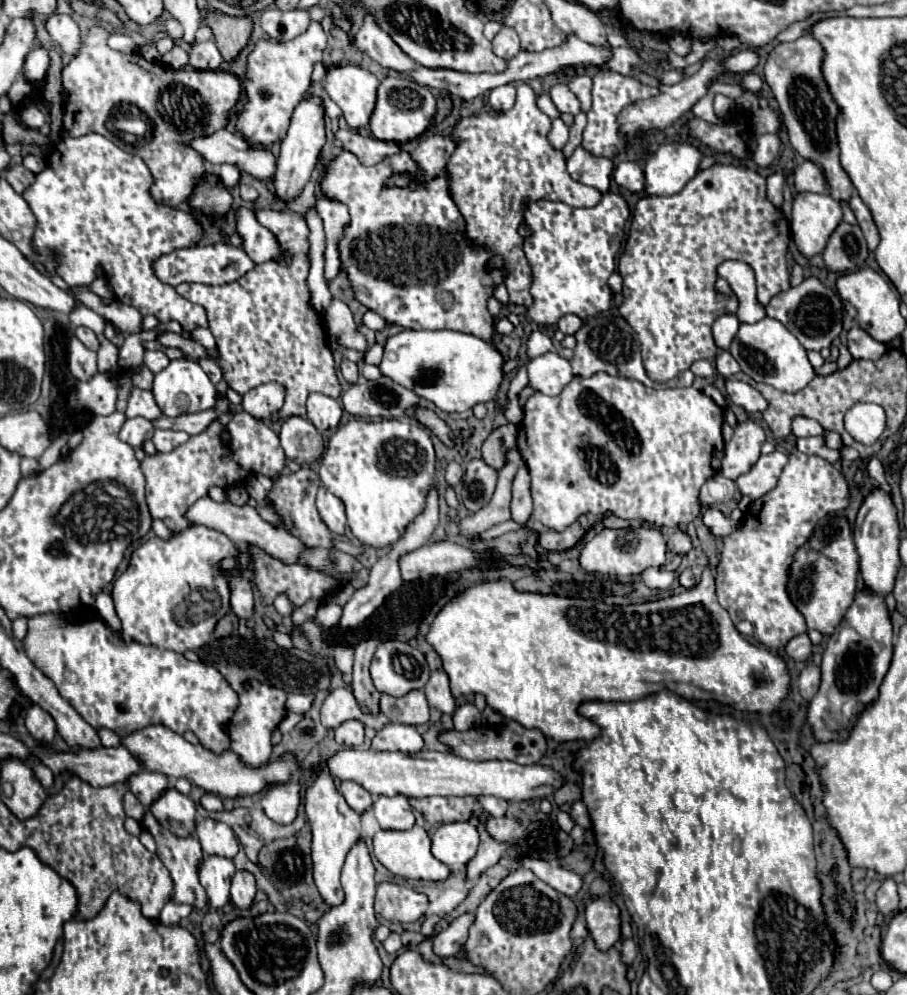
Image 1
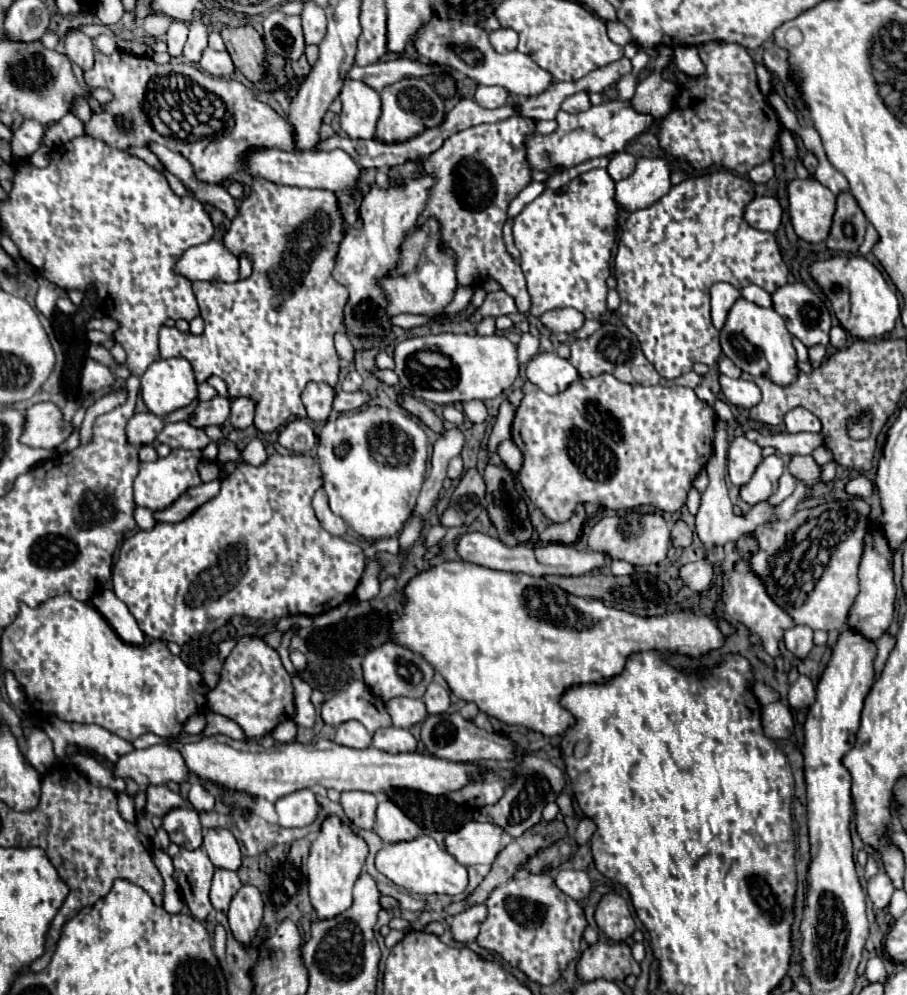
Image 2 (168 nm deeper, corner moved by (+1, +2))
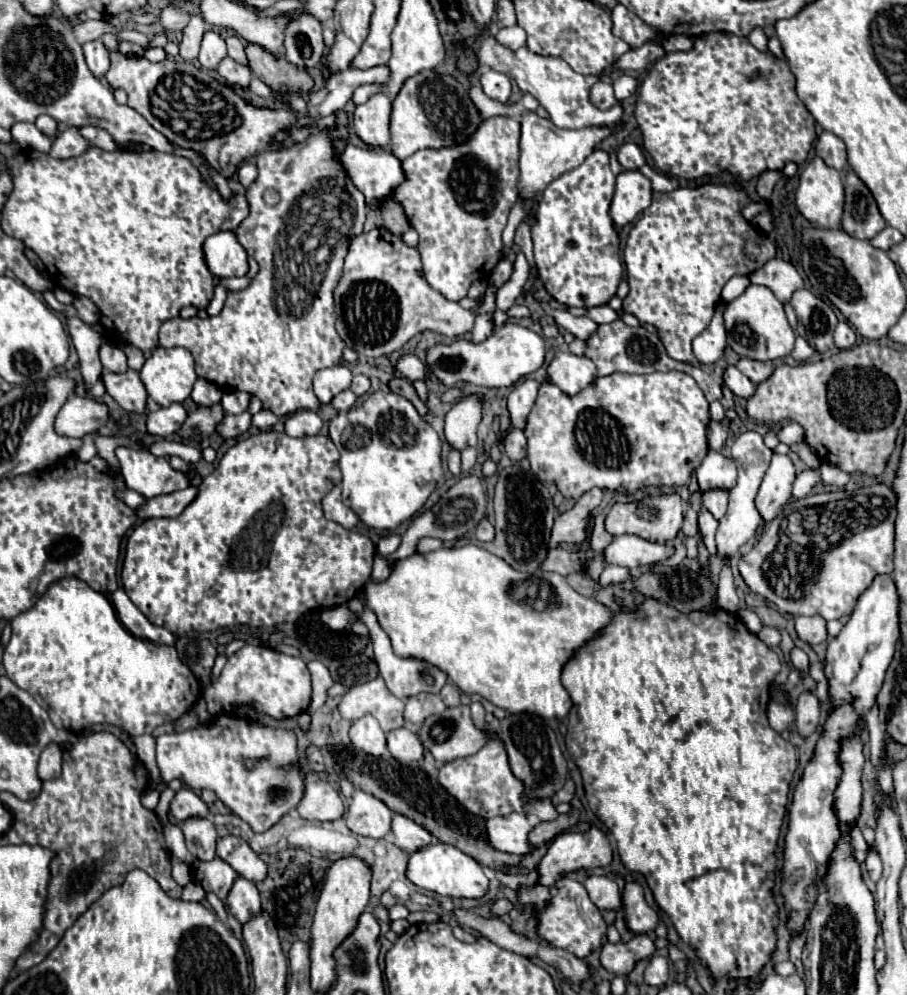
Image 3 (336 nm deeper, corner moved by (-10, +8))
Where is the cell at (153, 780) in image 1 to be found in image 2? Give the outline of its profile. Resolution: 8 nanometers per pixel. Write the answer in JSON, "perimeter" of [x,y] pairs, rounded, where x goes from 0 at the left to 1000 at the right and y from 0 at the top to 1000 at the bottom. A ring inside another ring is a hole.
{"perimeter":[[[163,790],[161,792],[161,800],[163,800],[161,816],[165,820],[176,820],[179,822],[187,814],[205,810],[205,804],[196,796],[185,794],[183,790]]]}

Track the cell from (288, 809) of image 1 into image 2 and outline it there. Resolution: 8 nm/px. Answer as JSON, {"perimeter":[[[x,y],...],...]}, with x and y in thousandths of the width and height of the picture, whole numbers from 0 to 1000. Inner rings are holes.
{"perimeter":[[[329,794],[304,806],[304,816],[309,820],[309,830],[335,832],[344,828],[353,818],[353,808],[344,794]]]}

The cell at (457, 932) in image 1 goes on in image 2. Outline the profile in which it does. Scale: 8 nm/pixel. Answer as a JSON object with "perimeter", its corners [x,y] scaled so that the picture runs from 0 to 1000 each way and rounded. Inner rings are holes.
{"perimeter":[[[525,909],[525,911],[503,919],[498,923],[498,939],[501,939],[501,943],[505,947],[509,947],[509,949],[525,945],[529,929],[536,925],[536,921],[538,921],[538,915],[536,915],[534,909]]]}

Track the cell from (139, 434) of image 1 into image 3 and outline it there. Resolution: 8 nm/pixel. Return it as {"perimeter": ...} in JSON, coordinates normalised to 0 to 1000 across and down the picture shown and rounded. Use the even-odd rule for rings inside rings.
{"perimeter":[[[189,406],[184,410],[175,410],[173,414],[162,416],[162,436],[184,440],[197,432],[197,428],[204,424],[206,414],[200,406]]]}

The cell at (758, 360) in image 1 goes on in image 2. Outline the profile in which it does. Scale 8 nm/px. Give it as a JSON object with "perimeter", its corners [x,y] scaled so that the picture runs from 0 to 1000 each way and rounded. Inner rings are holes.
{"perimeter":[[[814,299],[800,318],[800,326],[794,332],[794,348],[796,354],[818,374],[825,374],[829,378],[847,378],[851,380],[851,384],[867,388],[880,376],[873,338],[853,310],[840,310],[820,299]]]}

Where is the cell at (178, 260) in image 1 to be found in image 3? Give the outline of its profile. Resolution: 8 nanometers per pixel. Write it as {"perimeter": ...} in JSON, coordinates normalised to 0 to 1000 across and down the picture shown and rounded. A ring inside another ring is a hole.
{"perimeter":[[[239,233],[224,245],[226,263],[233,275],[244,279],[272,275],[272,253],[261,243],[257,233]]]}

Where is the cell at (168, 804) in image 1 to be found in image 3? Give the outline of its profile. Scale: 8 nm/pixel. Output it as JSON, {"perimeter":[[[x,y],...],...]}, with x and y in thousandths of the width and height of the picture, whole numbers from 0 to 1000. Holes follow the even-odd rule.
{"perimeter":[[[206,822],[200,828],[204,848],[208,856],[219,864],[235,864],[237,862],[237,846],[239,836],[237,828],[233,828],[230,822]]]}

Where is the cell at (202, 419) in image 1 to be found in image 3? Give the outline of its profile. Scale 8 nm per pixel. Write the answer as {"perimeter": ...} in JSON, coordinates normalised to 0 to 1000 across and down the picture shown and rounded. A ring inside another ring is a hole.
{"perimeter":[[[252,392],[252,394],[246,394],[246,402],[244,402],[244,408],[246,408],[246,414],[252,418],[252,416],[266,416],[272,412],[275,408],[275,398],[272,394],[264,394],[264,392]]]}

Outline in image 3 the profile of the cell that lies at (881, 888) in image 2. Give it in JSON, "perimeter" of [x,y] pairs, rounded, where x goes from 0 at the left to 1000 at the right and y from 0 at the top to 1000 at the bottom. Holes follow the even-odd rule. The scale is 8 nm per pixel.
{"perimeter":[[[958,854],[956,864],[954,864],[954,870],[956,870],[958,882],[960,882],[963,886],[967,886],[967,884],[969,884],[969,880],[971,880],[974,868],[971,868],[971,864],[969,864],[969,860],[967,860],[967,856],[965,856],[965,854]]]}

